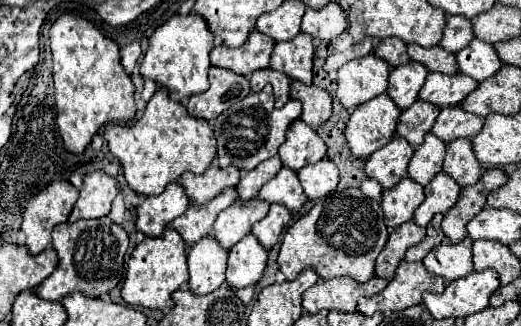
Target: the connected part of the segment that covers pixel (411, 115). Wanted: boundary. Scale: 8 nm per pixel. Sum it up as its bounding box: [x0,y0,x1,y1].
[396,99,438,147]

